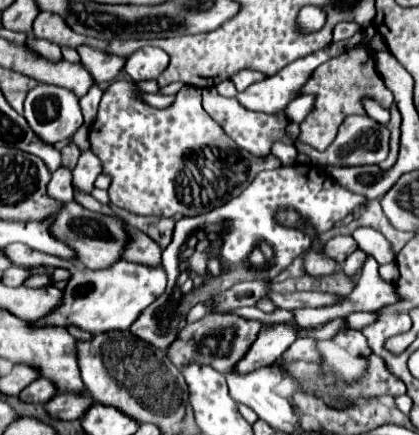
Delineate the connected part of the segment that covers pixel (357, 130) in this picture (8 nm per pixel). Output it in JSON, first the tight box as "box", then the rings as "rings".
{"box":[315,116,389,166],"rings":[[[347,116],[339,126],[339,134],[335,142],[327,148],[327,152],[317,152],[315,162],[321,166],[361,166],[361,164],[379,164],[389,154],[389,130],[387,126],[375,122],[369,116]]]}

